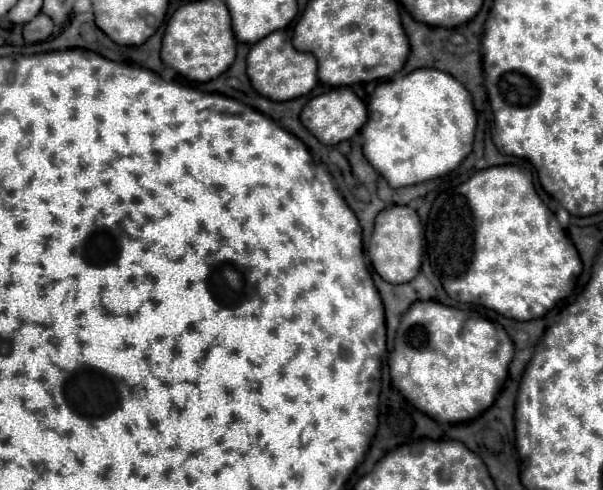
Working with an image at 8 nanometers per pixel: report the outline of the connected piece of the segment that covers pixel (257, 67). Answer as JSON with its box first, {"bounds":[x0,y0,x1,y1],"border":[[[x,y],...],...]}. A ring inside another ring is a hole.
{"bounds":[247,32,317,102],"border":[[[271,32],[263,40],[259,40],[259,44],[251,46],[251,52],[247,56],[247,74],[251,78],[253,88],[261,96],[271,98],[275,102],[285,102],[297,96],[305,96],[317,84],[315,56],[311,56],[309,52],[295,50],[287,32]]]}

